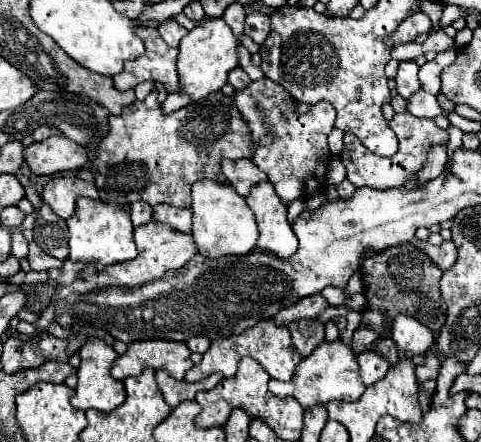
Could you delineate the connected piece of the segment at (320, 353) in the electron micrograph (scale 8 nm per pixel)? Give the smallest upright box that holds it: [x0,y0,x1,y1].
[268,340,366,410]

